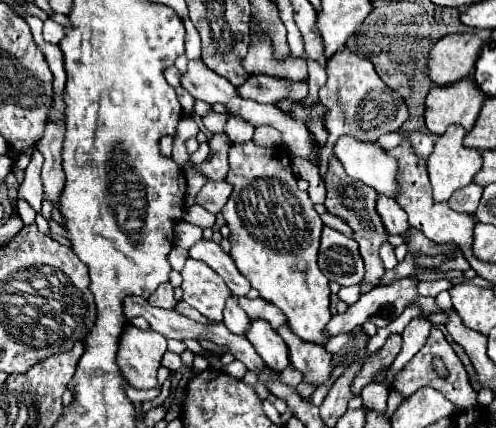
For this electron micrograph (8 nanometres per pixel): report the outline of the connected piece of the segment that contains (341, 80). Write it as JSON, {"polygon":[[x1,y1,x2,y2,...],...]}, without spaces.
{"polygon":[[345,48,327,60,327,76,327,84,319,90,319,102,327,108,325,128,329,132,327,144,321,150,321,162,327,164,335,156,333,146,339,136,351,136,359,142,375,142,381,134,397,132,409,118,403,98,385,86,367,58,359,58]]}

